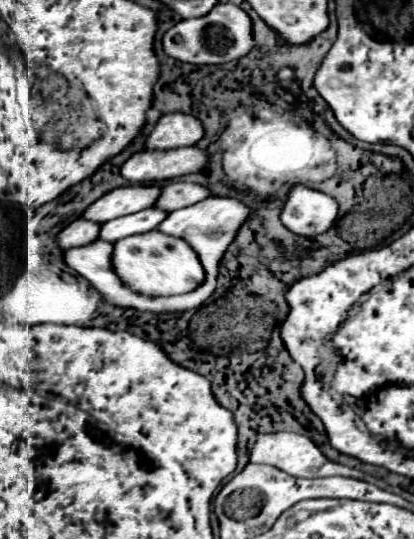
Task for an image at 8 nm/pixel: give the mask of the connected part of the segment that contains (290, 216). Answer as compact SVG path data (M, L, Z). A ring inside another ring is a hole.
M294 186L282 208L282 224L298 236L324 234L338 216L338 202L318 190Z

